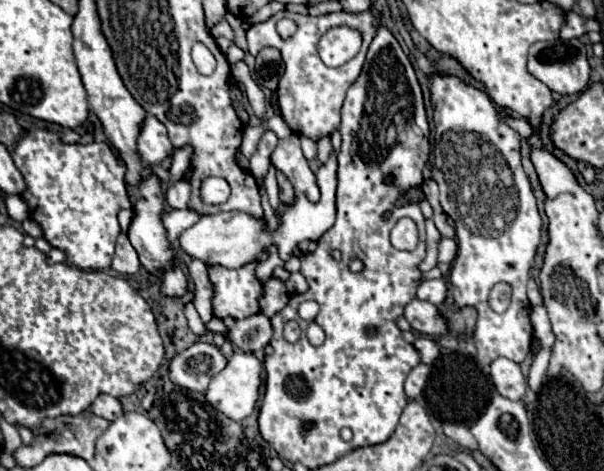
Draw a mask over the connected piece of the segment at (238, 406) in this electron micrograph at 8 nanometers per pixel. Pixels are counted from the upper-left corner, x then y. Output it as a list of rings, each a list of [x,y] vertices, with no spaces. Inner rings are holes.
[[[243,351],[233,353],[227,359],[225,369],[211,379],[205,399],[213,409],[221,411],[225,417],[229,417],[233,421],[241,421],[241,419],[249,417],[251,411],[255,409],[255,403],[259,397],[259,385],[261,385],[261,361],[253,353],[243,353]]]

